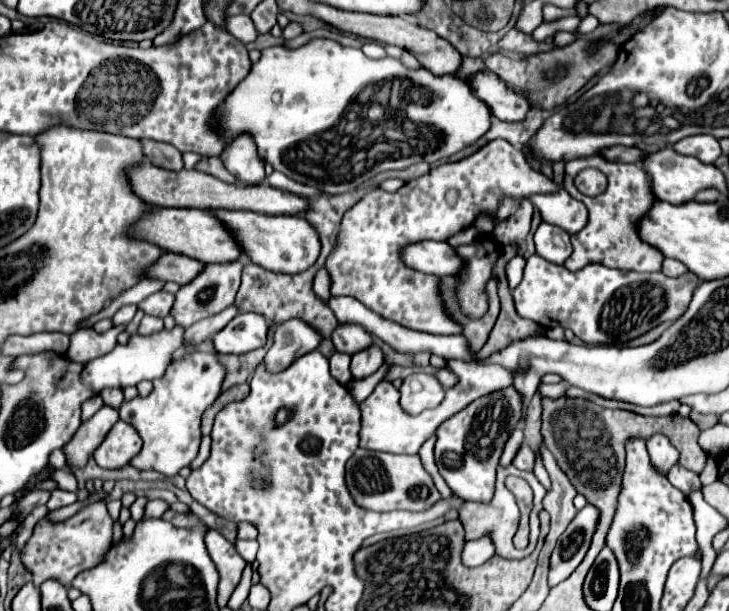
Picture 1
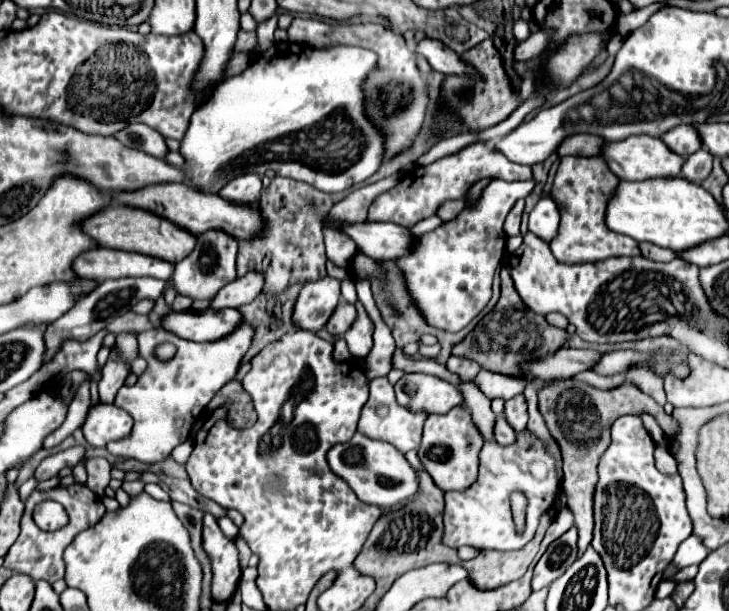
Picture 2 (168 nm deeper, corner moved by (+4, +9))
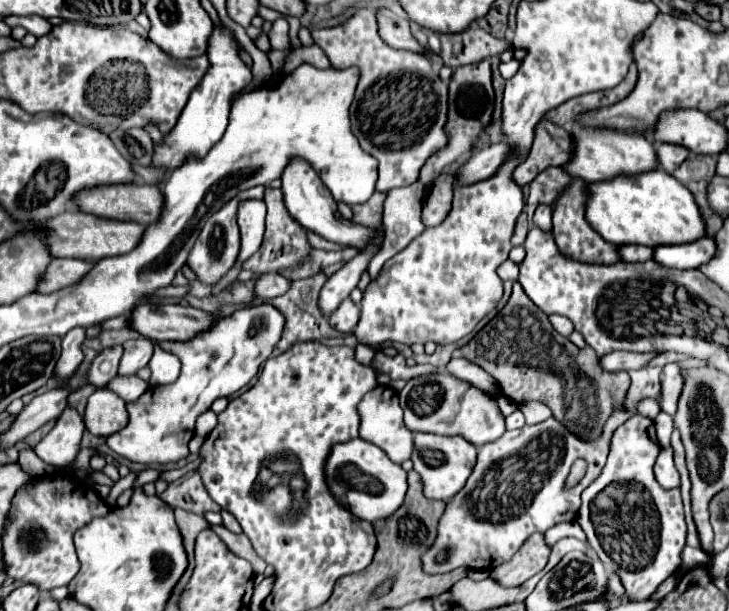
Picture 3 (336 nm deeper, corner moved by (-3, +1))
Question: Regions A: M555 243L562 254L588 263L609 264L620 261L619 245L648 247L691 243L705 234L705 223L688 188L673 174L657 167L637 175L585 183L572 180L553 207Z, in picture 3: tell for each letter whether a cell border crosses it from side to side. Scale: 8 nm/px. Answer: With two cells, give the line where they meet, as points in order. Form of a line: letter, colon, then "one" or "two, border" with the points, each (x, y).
A: two, border (586, 184), (585, 220), (604, 239), (617, 245)

